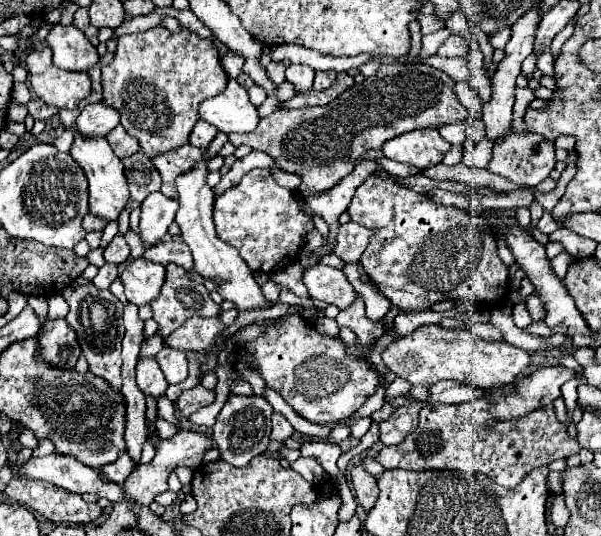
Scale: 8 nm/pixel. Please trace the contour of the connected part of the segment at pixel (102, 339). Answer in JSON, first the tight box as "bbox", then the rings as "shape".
{"bbox":[62,283,124,391],"shape":[[[92,283],[66,287],[62,291],[62,297],[66,299],[66,303],[70,307],[70,311],[64,319],[70,327],[74,327],[74,333],[80,341],[82,357],[86,359],[88,369],[94,375],[102,377],[114,391],[120,391],[120,387],[122,387],[120,351],[122,351],[122,335],[124,335],[124,331],[122,331],[124,305],[110,291],[100,291]]]}

